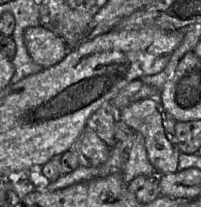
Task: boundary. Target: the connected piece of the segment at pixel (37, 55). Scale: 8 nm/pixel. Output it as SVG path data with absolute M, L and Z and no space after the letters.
M41 25L27 28L24 42L32 60L43 69L59 63L70 51L62 38Z

